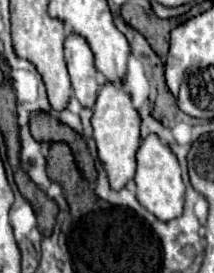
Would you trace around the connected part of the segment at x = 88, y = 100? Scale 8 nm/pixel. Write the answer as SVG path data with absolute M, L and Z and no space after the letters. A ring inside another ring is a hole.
M70 31L64 43L66 65L72 81L72 89L76 99L84 107L94 107L98 97L98 71L94 67L94 53L82 35Z

